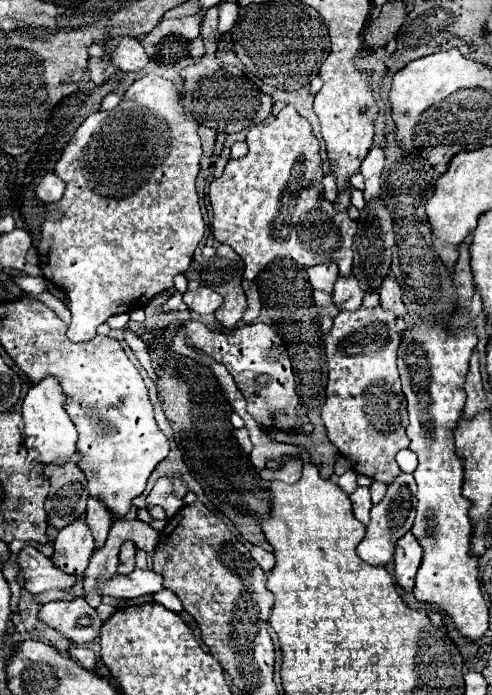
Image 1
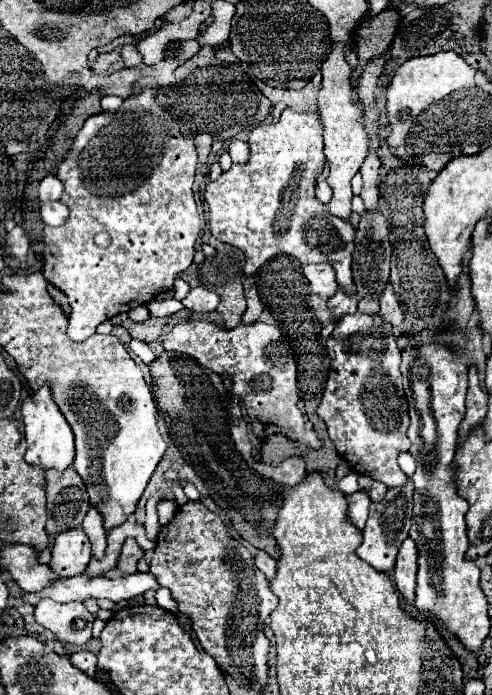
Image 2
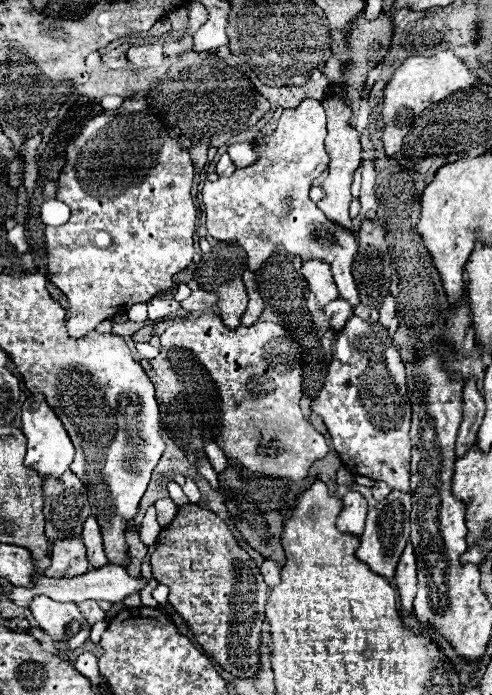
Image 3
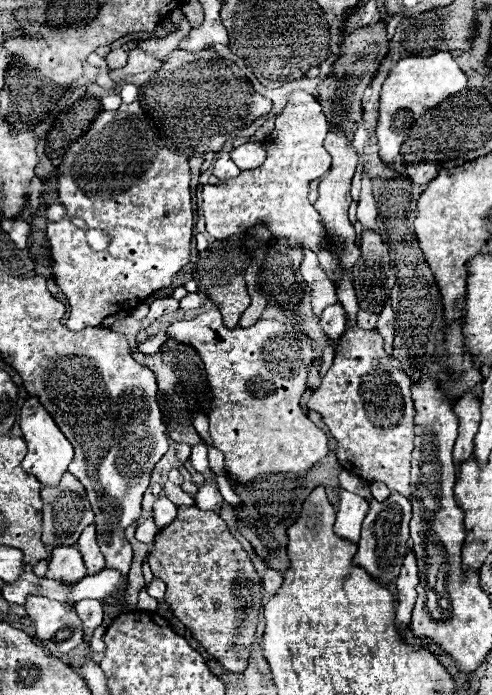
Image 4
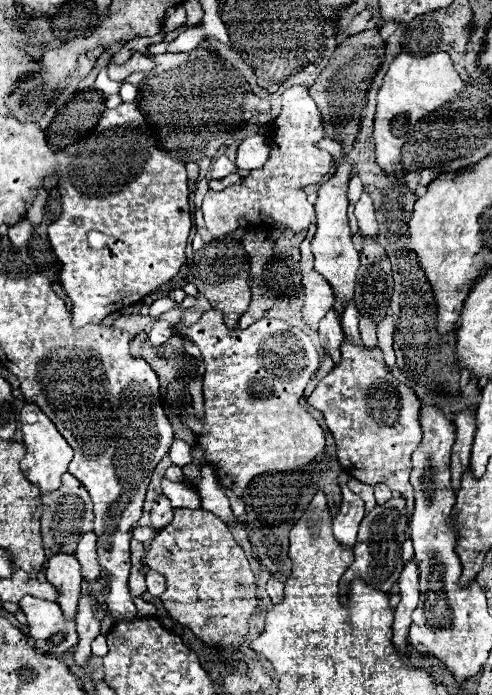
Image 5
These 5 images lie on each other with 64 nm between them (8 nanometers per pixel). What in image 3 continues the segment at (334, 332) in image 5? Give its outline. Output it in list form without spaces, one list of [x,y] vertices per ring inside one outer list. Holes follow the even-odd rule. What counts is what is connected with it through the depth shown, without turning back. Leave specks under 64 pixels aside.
[[[342,298],[330,302],[330,304],[324,308],[324,316],[326,316],[326,320],[328,320],[328,324],[330,324],[330,328],[332,328],[334,332],[340,332],[340,328],[344,328],[346,320],[348,320],[352,314],[354,314],[354,312],[352,312],[352,306],[350,306],[346,300],[342,300]]]

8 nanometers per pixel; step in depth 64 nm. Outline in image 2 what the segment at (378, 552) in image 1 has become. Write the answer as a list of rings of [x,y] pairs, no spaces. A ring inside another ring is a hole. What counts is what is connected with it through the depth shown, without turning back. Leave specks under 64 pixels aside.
[[[408,478],[404,486],[390,488],[382,502],[370,504],[370,516],[368,516],[366,528],[362,530],[364,542],[358,546],[356,554],[378,572],[390,572],[394,568],[400,544],[408,538],[408,530],[412,526],[412,492],[414,492],[414,486],[412,486],[412,480]]]

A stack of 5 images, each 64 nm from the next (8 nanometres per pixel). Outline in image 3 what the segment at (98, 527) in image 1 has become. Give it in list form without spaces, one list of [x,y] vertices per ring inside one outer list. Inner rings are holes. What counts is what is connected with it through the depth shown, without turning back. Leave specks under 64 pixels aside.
[[[90,516],[88,522],[84,524],[82,540],[84,540],[84,546],[86,546],[86,554],[88,554],[90,568],[102,568],[102,566],[106,566],[108,560],[106,560],[106,556],[104,556],[102,536],[100,536],[100,528],[98,528],[94,516]]]

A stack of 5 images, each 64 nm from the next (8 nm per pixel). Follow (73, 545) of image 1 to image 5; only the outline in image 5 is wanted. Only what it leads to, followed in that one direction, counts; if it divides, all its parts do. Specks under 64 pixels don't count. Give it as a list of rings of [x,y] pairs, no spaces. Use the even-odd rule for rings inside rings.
[[[54,554],[46,564],[46,578],[58,592],[58,604],[66,620],[74,620],[80,600],[80,564],[74,554]]]

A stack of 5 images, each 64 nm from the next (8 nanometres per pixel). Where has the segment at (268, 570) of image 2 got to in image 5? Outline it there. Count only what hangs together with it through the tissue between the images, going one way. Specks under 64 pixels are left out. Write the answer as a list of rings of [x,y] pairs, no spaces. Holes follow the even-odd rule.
[[[270,578],[268,584],[266,584],[266,590],[268,590],[268,596],[272,600],[272,604],[278,604],[278,600],[282,600],[282,590],[284,590],[284,584],[278,582],[276,578]]]

